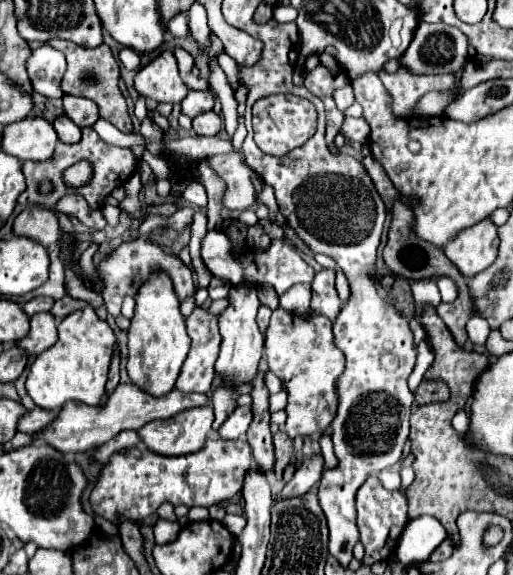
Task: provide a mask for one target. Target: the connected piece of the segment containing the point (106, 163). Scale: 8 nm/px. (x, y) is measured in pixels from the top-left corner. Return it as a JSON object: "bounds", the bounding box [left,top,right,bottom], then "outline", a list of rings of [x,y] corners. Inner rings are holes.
{"bounds":[18,127,136,210],"outline":[[[85,127],[82,129],[82,140],[78,144],[62,144],[62,142],[58,142],[58,146],[54,150],[54,158],[50,158],[50,162],[26,162],[22,168],[24,168],[24,176],[26,176],[26,190],[18,198],[20,204],[36,204],[36,206],[54,210],[60,198],[64,198],[68,194],[80,194],[80,196],[86,198],[88,206],[92,210],[96,210],[96,208],[102,206],[104,198],[110,196],[110,192],[114,188],[122,186],[128,180],[128,176],[134,172],[134,168],[136,168],[136,156],[128,148],[120,148],[120,146],[104,142],[92,127]],[[82,160],[86,160],[86,162],[90,162],[94,166],[94,176],[84,186],[70,188],[64,182],[64,170],[70,168],[76,162],[82,162]],[[42,178],[50,178],[52,184],[54,184],[54,192],[50,196],[40,196],[38,194],[38,182]]]}

